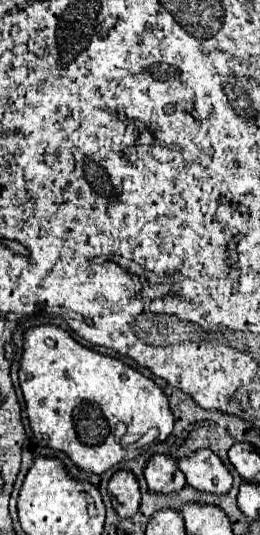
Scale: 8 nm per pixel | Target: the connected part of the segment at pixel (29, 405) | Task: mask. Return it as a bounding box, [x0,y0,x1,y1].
[19,325,173,473]

